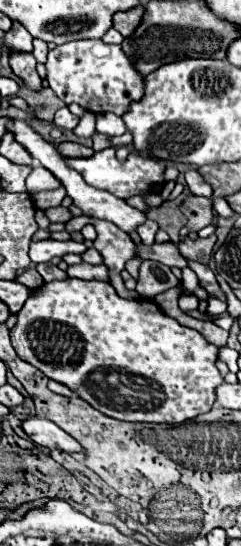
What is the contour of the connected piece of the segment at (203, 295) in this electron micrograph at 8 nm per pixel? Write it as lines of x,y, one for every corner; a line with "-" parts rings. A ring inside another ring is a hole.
188,267
188,269
182,269
182,279
180,279
180,285
184,287
184,291
194,293
198,299
202,299
202,301
206,301
206,299
208,299
208,293
202,289
202,285
198,283
196,273
194,273
190,267

